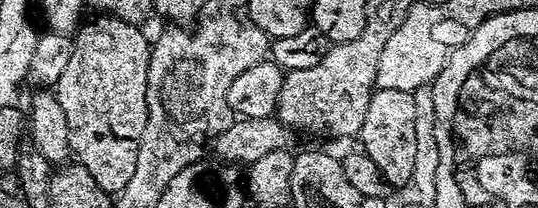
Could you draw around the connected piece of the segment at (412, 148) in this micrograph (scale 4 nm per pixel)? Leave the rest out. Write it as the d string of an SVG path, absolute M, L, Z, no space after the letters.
M375 88L364 114L364 123L360 134L361 152L376 163L380 175L387 186L409 186L412 179L412 166L416 164L416 103L414 94L399 89Z

